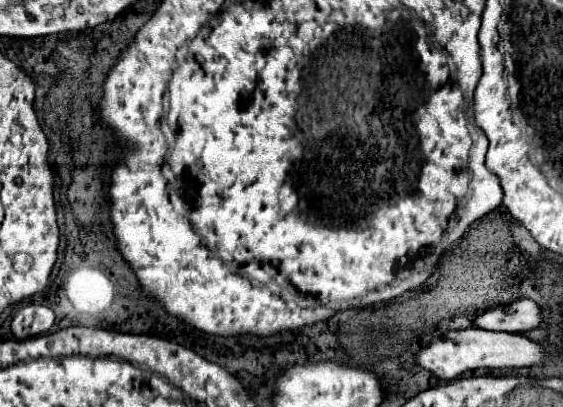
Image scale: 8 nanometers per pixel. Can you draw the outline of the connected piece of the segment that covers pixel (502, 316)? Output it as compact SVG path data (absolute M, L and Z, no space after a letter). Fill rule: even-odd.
M518 299L508 305L492 307L474 319L474 325L490 331L522 333L540 323L540 307L530 299Z

